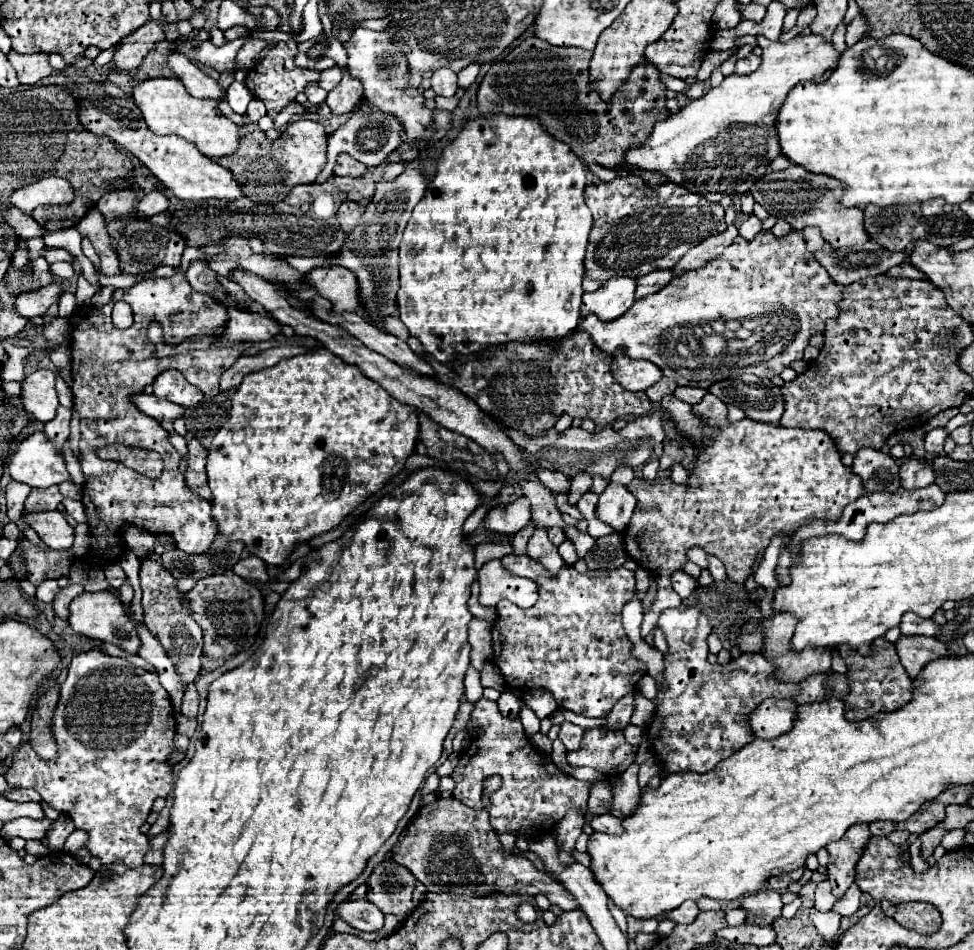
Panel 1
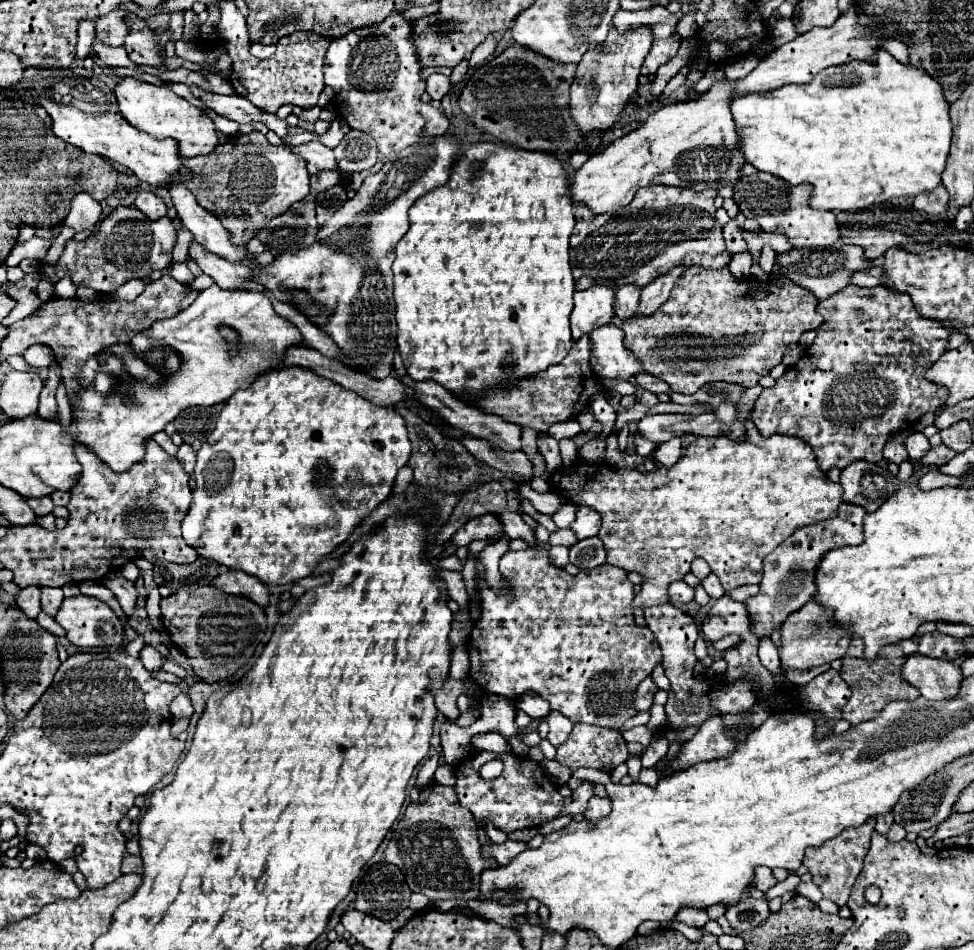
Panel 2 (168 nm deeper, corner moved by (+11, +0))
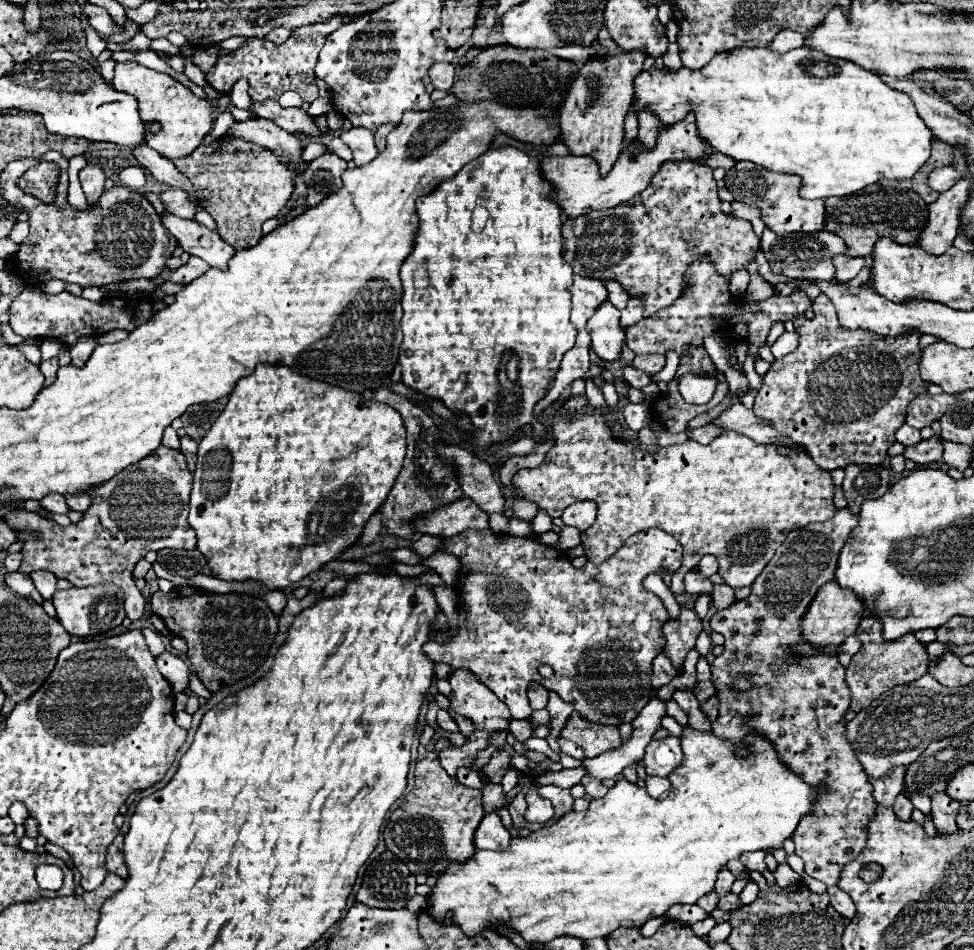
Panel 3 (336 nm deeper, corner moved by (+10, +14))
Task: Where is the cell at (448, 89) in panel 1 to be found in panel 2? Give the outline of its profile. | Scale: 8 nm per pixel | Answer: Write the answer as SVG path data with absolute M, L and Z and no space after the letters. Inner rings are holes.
M431 74L427 78L427 94L433 100L443 100L443 96L449 92L449 88L451 88L451 82L443 74Z

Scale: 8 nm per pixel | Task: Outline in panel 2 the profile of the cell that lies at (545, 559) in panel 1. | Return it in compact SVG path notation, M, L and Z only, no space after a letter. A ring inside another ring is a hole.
M501 510L495 514L499 518L499 522L503 524L503 532L507 538L521 538L525 542L529 542L529 546L537 546L533 530L525 524L525 520L511 510Z

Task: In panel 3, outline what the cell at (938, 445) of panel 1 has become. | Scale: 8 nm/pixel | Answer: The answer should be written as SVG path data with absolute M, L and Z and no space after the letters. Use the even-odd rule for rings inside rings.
M902 424L898 430L896 430L896 440L902 442L904 446L914 446L916 442L922 440L920 436L920 430L918 428L912 428L908 424Z

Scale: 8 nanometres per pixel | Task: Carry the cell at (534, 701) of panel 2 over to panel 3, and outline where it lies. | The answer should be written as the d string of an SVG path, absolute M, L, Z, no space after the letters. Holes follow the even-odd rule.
M532 684L528 688L528 698L530 698L530 706L534 710L540 710L540 708L546 708L548 704L548 690L540 684Z

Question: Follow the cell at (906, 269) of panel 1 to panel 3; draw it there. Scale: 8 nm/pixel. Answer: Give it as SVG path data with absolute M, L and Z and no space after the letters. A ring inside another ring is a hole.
M838 256L834 258L836 264L836 280L846 282L858 276L858 272L864 268L864 258L852 258L852 256Z

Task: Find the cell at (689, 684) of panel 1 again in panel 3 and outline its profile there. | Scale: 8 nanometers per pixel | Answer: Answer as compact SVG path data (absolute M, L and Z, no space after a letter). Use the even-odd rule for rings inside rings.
M682 606L680 616L676 620L666 620L662 624L662 632L666 638L664 654L672 660L674 668L682 670L686 654L694 648L698 634L702 632L702 620L696 616L692 608Z

